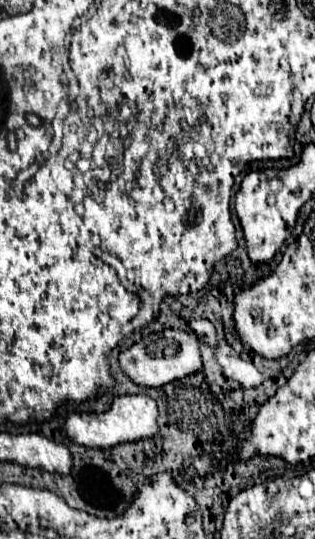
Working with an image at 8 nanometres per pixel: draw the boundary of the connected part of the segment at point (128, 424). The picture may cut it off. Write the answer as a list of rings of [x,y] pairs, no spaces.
[[[117,396],[111,408],[103,414],[71,414],[65,422],[63,432],[75,442],[95,450],[111,450],[123,442],[137,442],[137,440],[151,440],[159,434],[159,406],[149,396]]]

